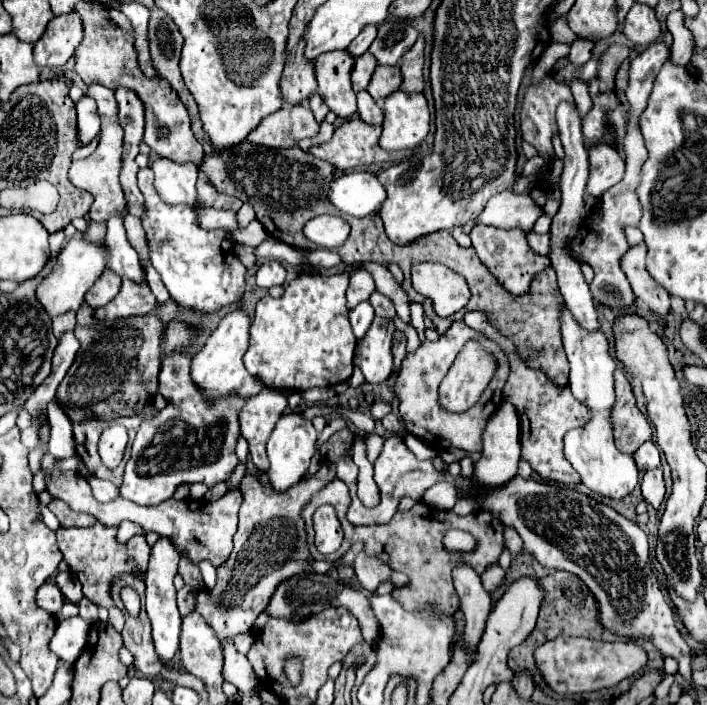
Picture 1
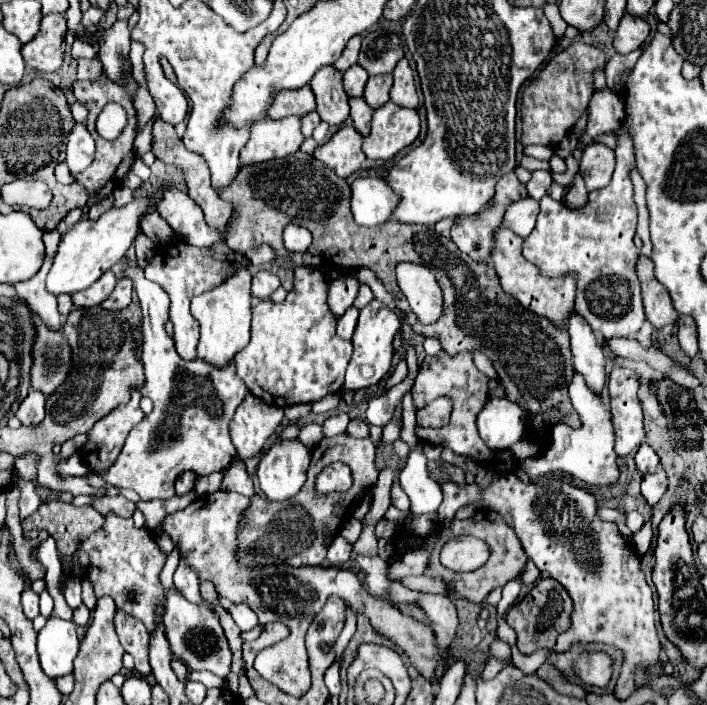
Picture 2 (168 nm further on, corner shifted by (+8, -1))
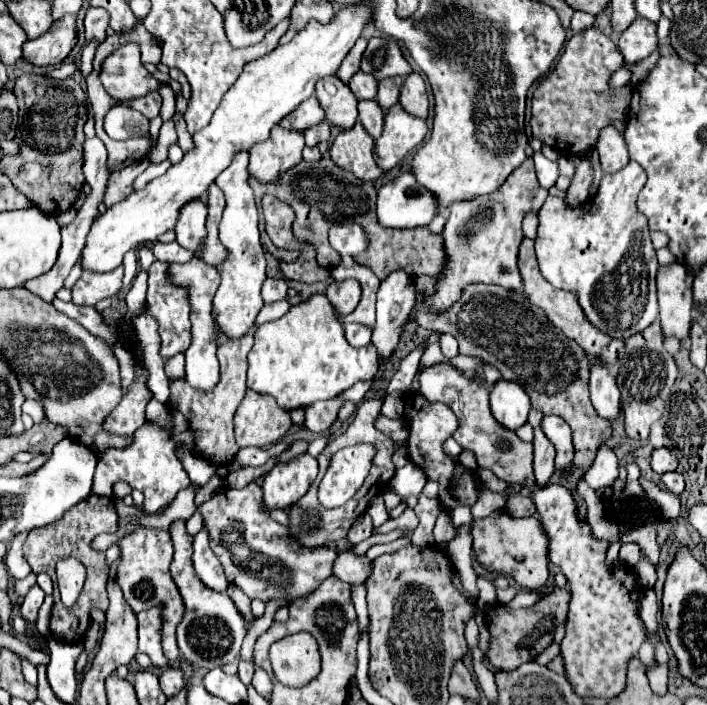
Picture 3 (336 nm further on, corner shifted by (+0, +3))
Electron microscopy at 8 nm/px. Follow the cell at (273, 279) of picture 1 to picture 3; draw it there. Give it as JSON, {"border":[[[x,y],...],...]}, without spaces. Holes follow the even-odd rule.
{"border":[[[268,277],[262,285],[262,299],[264,303],[272,303],[272,301],[280,301],[286,297],[286,291],[288,291],[288,285],[284,279],[272,279]]]}

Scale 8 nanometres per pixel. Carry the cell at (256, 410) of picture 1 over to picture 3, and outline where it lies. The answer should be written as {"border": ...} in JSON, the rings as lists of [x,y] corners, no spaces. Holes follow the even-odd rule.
{"border":[[[248,389],[234,415],[234,425],[240,447],[266,447],[290,429],[292,419],[288,411],[276,405],[272,395]]]}

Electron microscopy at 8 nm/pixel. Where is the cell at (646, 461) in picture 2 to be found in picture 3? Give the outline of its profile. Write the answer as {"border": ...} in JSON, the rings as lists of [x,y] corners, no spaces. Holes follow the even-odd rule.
{"border":[[[660,447],[660,449],[652,451],[652,469],[658,475],[668,473],[668,471],[676,471],[676,467],[678,467],[678,459],[666,447]]]}

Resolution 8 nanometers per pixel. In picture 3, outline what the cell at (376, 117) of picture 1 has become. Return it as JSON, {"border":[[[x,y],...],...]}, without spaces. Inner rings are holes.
{"border":[[[360,101],[358,111],[360,111],[360,123],[364,125],[364,129],[370,133],[370,137],[378,139],[384,123],[382,107],[376,101]]]}

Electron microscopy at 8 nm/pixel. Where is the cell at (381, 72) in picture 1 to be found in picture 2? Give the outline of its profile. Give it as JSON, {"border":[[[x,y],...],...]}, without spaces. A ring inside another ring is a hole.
{"border":[[[376,75],[370,77],[366,83],[366,91],[364,91],[364,99],[372,109],[382,107],[390,97],[390,87],[392,87],[392,75]]]}

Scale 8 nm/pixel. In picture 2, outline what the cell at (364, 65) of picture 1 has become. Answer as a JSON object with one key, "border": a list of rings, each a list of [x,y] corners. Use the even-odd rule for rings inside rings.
{"border":[[[352,65],[346,73],[344,73],[344,91],[350,95],[350,97],[360,97],[364,93],[364,85],[368,81],[368,73],[358,67],[358,65]]]}

